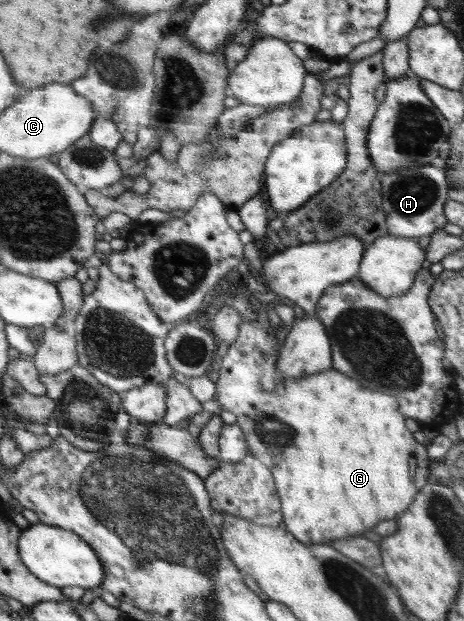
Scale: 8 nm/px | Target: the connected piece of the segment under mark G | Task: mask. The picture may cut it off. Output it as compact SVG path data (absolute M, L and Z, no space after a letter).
M264 306L258 311L259 317L256 322L242 322L235 339L235 342L229 346L227 355L219 359L221 368L219 368L219 379L216 383L217 400L214 408L220 410L229 410L234 412L236 423L240 426L246 438L246 443L250 453L259 459L274 475L275 486L277 487L280 498L280 507L282 512L282 522L285 523L286 530L294 535L299 542L306 544L327 544L338 538L347 538L351 536L362 536L367 530L372 530L375 525L382 521L397 519L413 504L414 498L421 492L427 482L427 466L429 458L425 452L425 446L419 444L413 438L413 432L407 430L403 415L399 412L399 399L391 394L381 394L377 390L365 388L359 384L358 380L353 380L350 376L343 374L337 369L331 368L329 371L315 375L299 377L299 379L283 379L279 375L277 362L279 361L279 352L281 346L277 346L276 330L272 330L268 323L268 312Z

